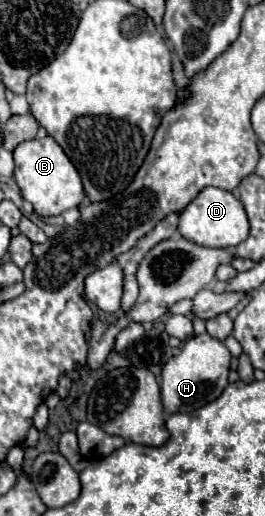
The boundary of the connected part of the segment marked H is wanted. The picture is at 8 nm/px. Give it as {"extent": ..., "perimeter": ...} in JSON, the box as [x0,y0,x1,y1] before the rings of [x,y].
{"extent":[160,333,230,415],"perimeter":[[[204,333],[190,337],[182,347],[180,353],[170,357],[162,367],[160,391],[162,391],[162,405],[168,415],[172,413],[192,413],[206,403],[220,397],[224,387],[228,385],[228,371],[230,371],[230,351],[224,347],[222,341]]]}

